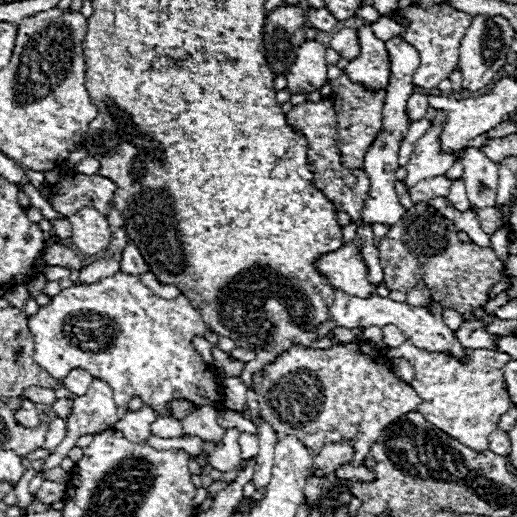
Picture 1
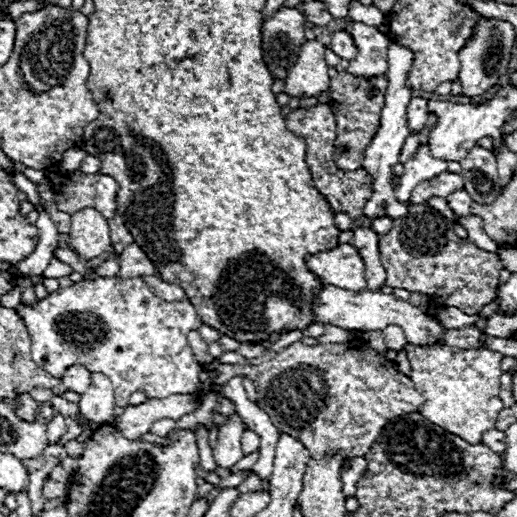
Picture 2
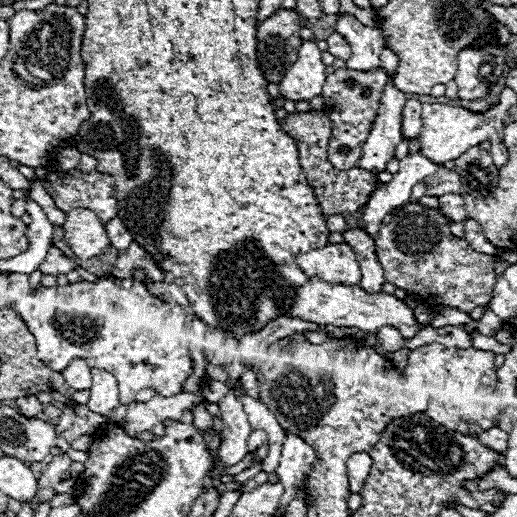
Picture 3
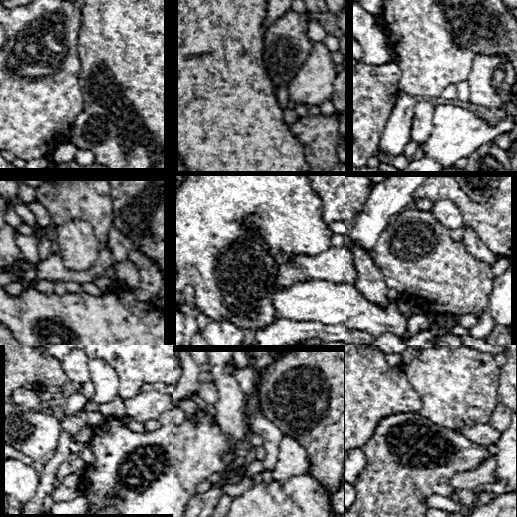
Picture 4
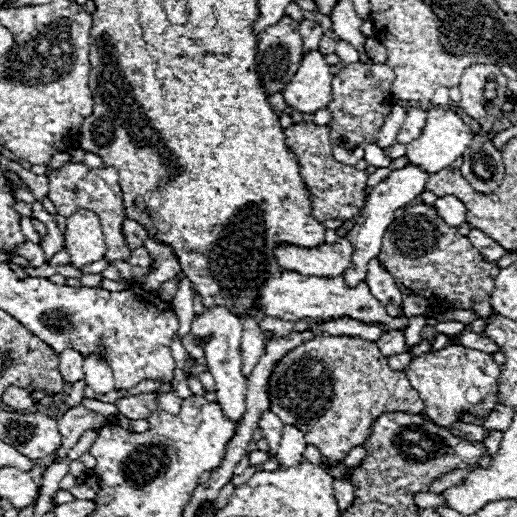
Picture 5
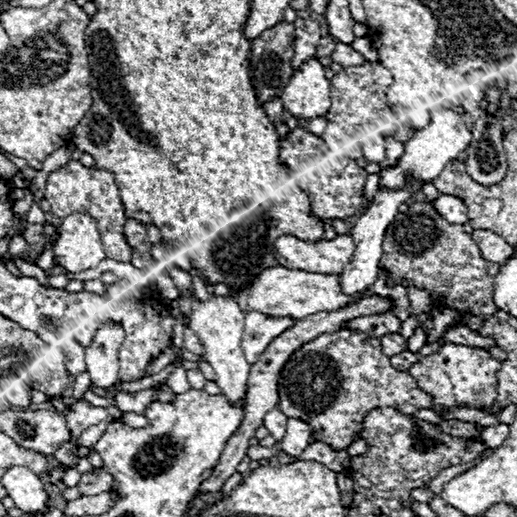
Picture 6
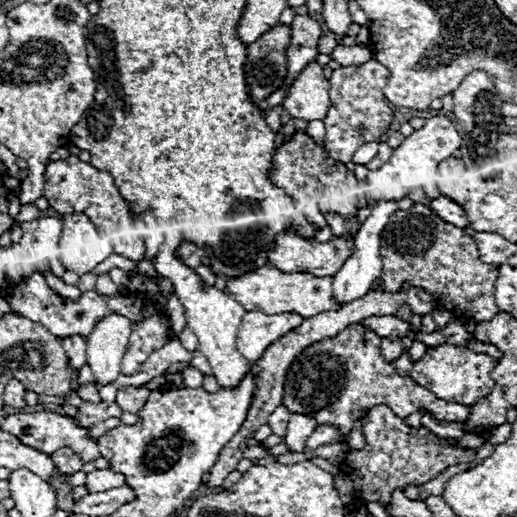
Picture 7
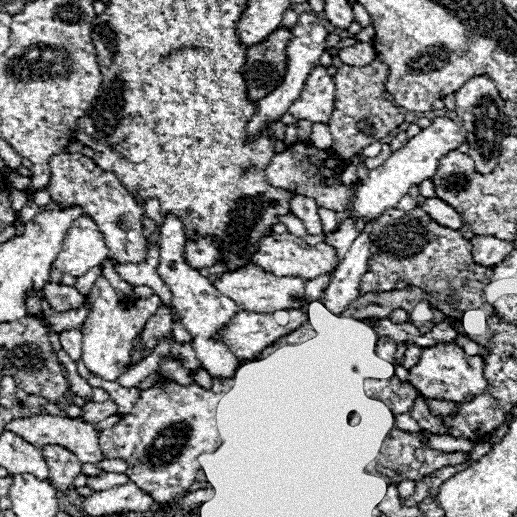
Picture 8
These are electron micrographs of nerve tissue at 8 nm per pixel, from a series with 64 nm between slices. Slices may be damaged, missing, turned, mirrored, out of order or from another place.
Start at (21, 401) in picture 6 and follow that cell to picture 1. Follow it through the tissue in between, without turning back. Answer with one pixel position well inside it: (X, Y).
(28, 416)

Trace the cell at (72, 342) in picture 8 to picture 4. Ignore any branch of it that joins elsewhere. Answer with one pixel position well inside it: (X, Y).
(76, 368)

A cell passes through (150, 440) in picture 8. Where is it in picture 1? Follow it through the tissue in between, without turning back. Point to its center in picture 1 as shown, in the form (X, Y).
(121, 489)

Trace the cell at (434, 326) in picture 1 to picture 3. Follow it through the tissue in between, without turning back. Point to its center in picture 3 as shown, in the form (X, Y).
(349, 307)

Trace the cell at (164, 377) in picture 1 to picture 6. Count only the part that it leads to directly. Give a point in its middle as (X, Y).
(64, 320)

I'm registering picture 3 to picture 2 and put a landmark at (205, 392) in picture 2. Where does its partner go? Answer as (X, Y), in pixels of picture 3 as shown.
(209, 393)

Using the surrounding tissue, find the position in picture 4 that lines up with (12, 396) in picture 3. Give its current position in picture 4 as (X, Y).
(13, 392)

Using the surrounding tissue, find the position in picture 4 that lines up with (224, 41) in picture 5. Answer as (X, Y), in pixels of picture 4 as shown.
(229, 39)

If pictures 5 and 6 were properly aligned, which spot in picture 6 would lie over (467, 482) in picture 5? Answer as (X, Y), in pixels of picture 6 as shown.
(470, 480)

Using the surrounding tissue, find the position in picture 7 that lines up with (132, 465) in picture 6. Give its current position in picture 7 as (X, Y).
(133, 466)

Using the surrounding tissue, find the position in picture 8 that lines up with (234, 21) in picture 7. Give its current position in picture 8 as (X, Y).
(238, 20)

